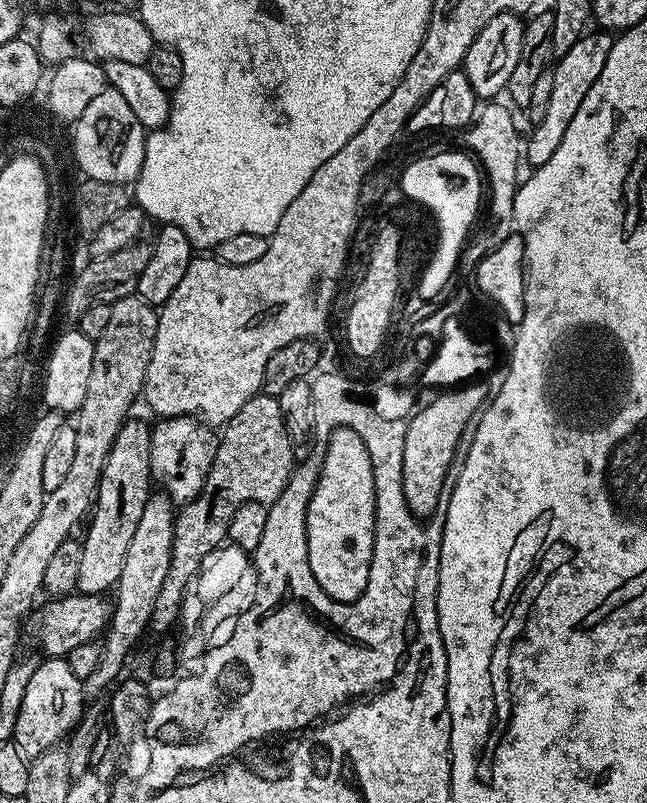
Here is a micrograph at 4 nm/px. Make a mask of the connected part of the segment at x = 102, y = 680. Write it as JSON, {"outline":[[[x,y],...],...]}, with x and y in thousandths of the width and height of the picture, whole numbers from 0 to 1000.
{"outline":[[[253,613],[236,614],[219,635],[206,674],[195,685],[195,702],[189,705],[179,747],[173,752],[173,770],[158,795],[158,816],[145,839],[139,839],[133,848],[138,863],[155,862],[161,856],[165,858],[187,841],[184,837],[192,832],[192,821],[202,814],[223,785],[230,783],[238,750],[244,750],[244,740],[250,735],[250,725],[257,725],[263,705],[270,639],[270,629]]]}

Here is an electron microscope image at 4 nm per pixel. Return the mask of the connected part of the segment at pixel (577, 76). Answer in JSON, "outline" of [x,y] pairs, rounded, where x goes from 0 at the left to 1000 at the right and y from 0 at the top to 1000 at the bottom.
{"outline":[[[915,37],[898,45],[881,62],[875,62],[856,80],[856,113],[850,117],[850,132],[844,132],[844,147],[821,161],[822,171],[813,174],[813,199],[827,207],[850,202],[856,187],[869,178],[869,167],[875,167],[875,157],[887,152],[887,142],[893,142],[893,132],[900,132],[900,122],[912,117],[912,107],[924,102],[924,92],[930,92],[930,82],[937,82],[937,72],[943,72],[947,46],[934,37]]]}

